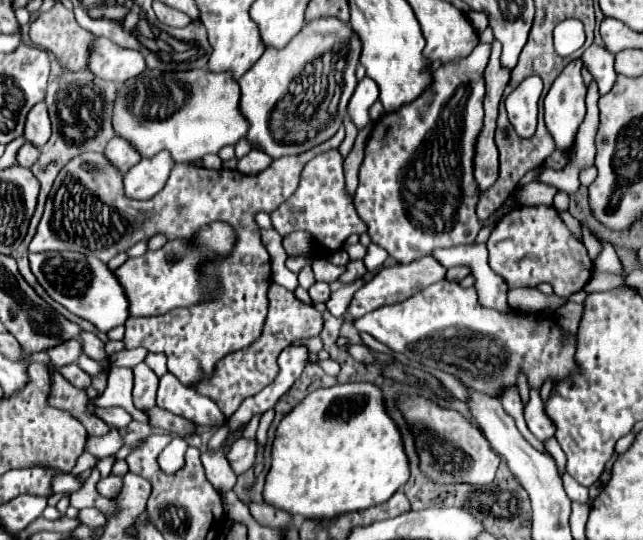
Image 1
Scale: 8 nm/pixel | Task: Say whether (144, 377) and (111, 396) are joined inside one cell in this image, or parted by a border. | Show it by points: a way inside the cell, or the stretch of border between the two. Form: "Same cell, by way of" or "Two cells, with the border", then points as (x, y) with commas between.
Two cells, with the border (132, 368), (134, 375), (132, 400), (136, 408)

